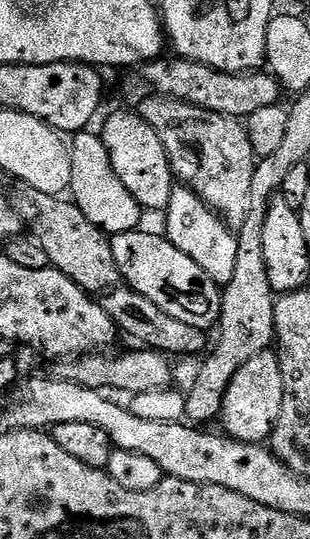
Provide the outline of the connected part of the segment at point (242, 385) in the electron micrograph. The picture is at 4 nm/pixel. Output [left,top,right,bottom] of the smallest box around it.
[218,349,283,443]

